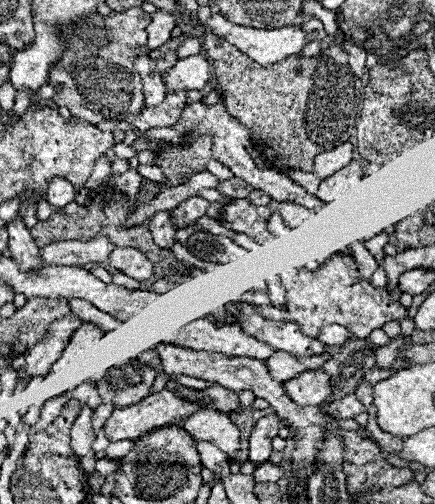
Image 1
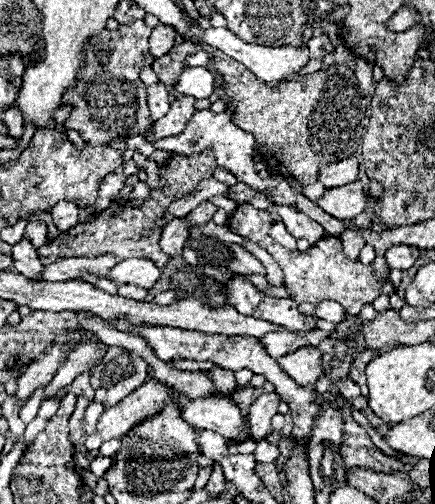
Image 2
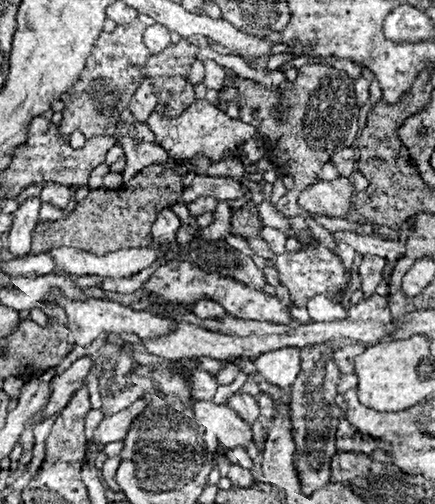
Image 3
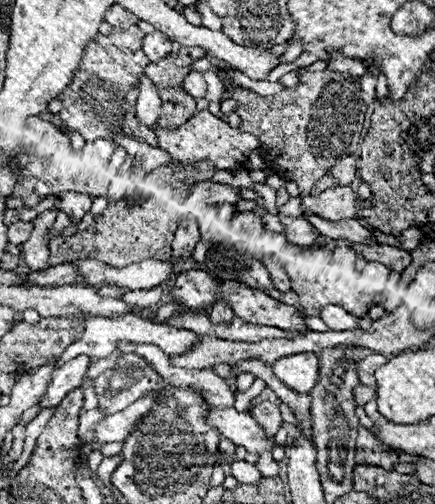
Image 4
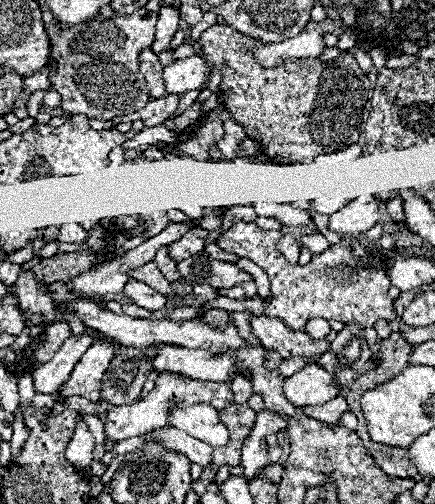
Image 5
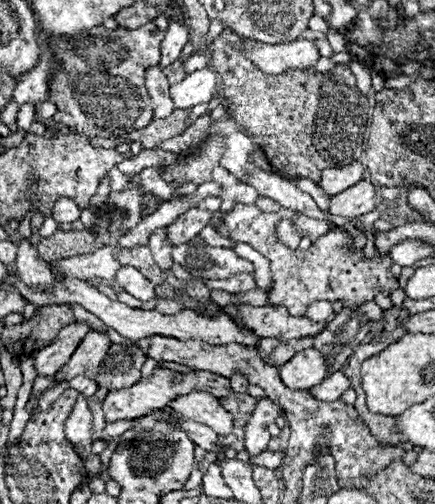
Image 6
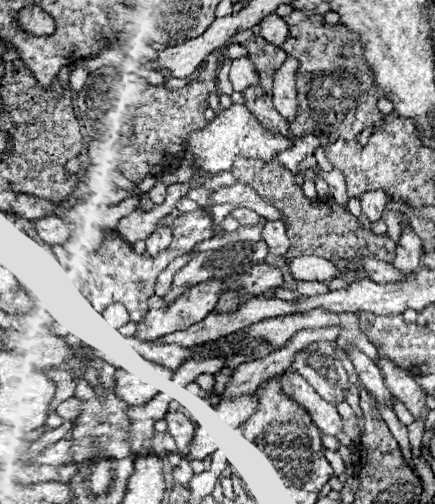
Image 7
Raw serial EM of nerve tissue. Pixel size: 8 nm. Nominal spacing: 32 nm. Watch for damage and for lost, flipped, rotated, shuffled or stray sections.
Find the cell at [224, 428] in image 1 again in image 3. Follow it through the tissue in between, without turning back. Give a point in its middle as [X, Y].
[220, 422]

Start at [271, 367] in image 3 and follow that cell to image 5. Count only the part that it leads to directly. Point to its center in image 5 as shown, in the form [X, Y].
[313, 386]

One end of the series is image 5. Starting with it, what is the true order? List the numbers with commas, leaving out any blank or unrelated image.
5, 6, 1, 2, 7, 4, 3

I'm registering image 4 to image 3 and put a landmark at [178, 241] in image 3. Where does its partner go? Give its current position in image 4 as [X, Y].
[197, 250]

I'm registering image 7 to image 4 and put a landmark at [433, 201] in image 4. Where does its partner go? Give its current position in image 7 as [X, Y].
[4, 172]

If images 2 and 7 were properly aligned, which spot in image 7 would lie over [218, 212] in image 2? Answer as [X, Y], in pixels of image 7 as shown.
[232, 218]

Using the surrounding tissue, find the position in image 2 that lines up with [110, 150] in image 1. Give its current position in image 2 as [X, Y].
[119, 168]

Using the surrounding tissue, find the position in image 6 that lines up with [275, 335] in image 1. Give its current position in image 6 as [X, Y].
[263, 320]

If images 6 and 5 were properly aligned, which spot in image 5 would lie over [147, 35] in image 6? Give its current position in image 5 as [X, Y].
[141, 20]

